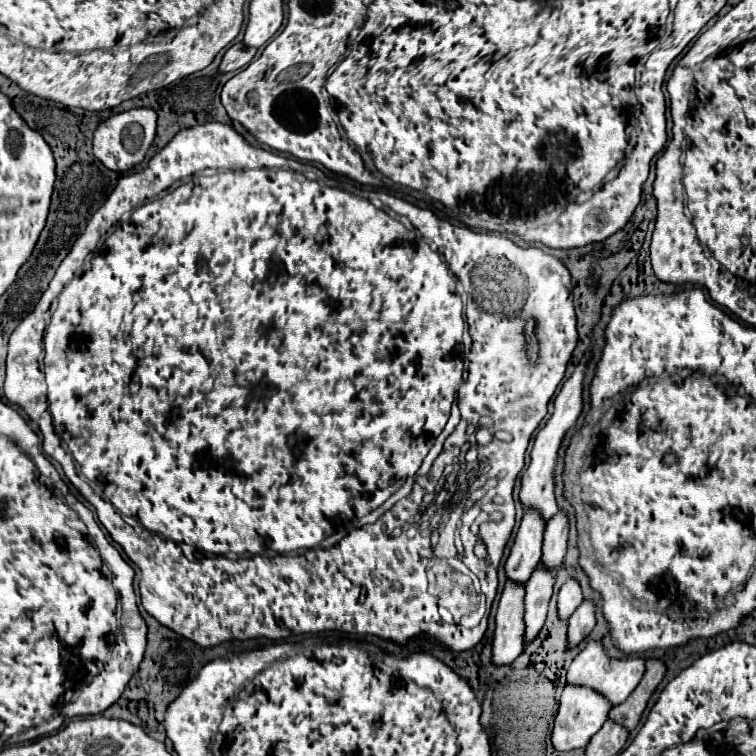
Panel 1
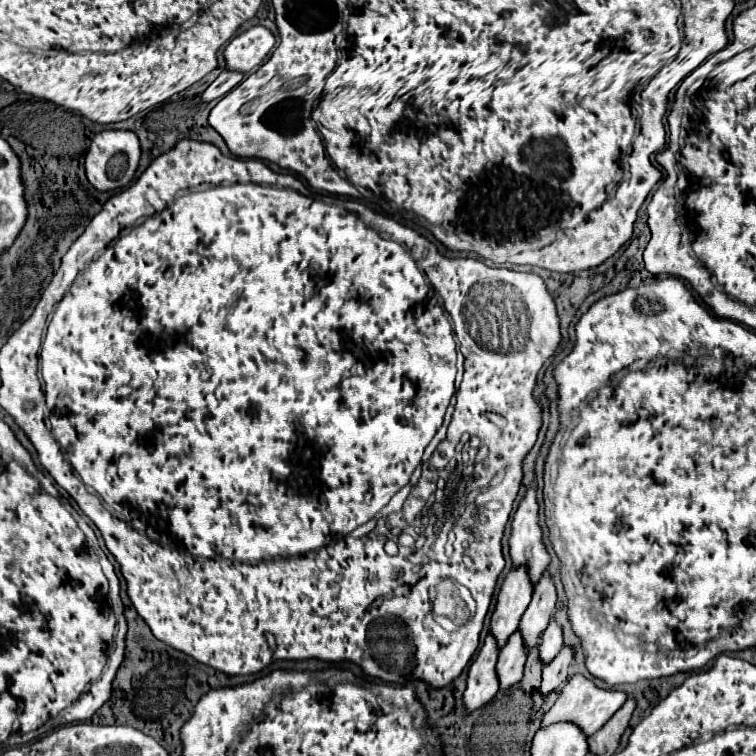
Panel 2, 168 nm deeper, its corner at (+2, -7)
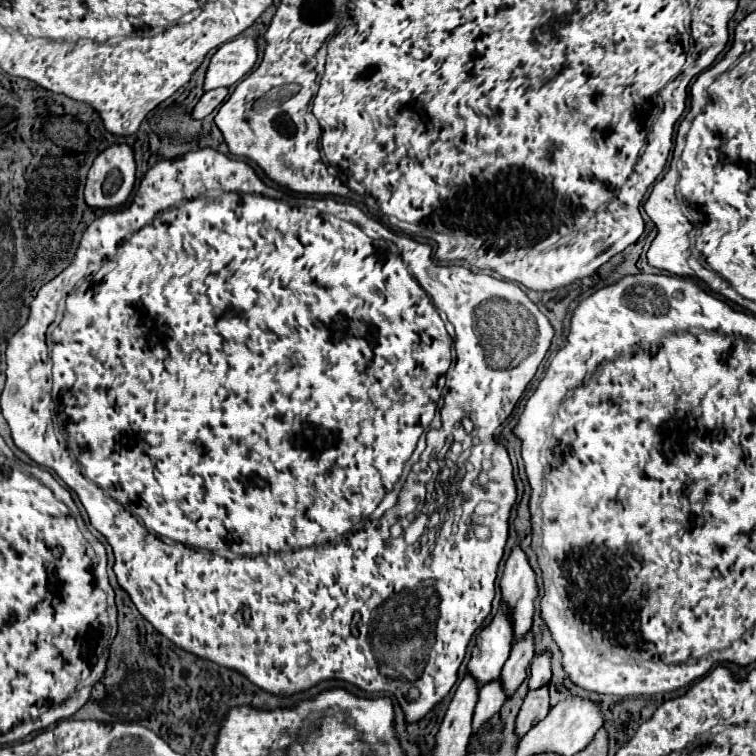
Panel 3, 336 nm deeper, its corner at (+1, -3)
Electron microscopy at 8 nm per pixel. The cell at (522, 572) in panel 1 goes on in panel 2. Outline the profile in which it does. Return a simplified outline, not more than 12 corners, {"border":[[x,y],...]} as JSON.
{"border":[[514,566],[500,588],[490,632],[504,646],[530,604],[528,566]]}

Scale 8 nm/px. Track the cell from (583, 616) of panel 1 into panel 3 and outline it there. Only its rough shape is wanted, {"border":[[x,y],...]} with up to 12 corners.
{"border":[[549,688],[531,690],[515,720],[523,736],[549,712]]}

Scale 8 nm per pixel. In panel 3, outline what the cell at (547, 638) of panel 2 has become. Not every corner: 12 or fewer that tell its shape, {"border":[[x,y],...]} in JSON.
{"border":[[549,654],[531,664],[529,690],[545,686],[551,678]]}

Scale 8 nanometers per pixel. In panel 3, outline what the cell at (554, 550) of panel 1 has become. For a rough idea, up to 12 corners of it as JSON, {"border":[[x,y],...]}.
{"border":[[533,634],[513,646],[501,670],[501,686],[507,698],[527,678],[533,658]]}

